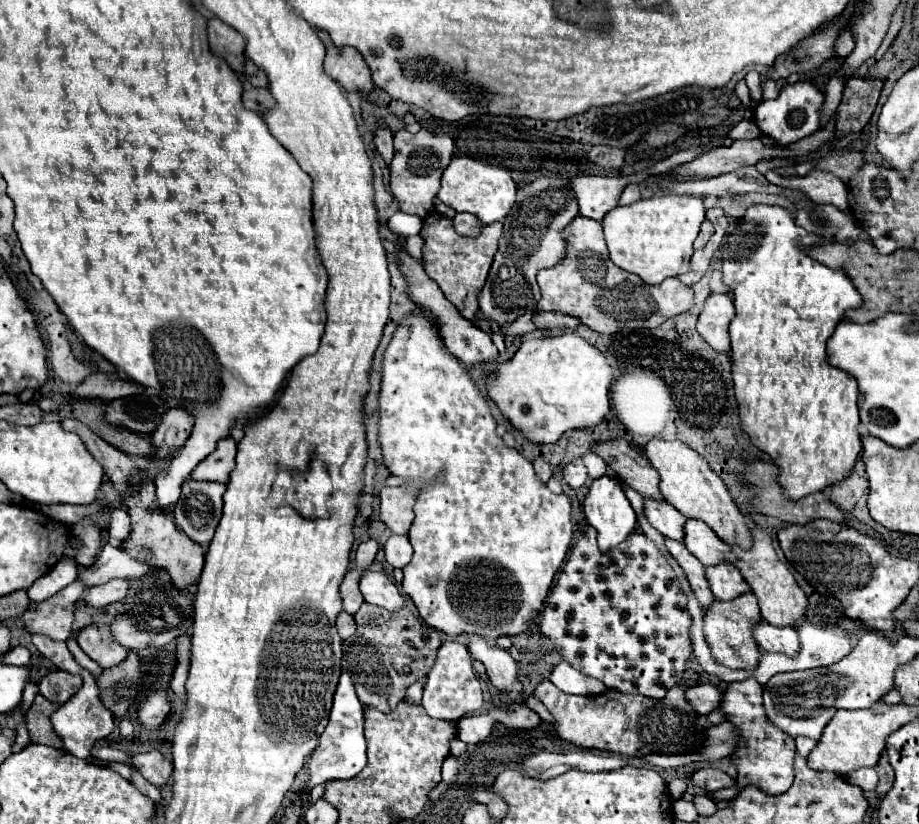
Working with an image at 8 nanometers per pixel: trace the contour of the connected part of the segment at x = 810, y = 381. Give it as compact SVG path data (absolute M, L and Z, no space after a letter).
M755 205L747 209L745 219L729 225L725 249L721 253L723 283L731 287L735 299L735 317L729 325L729 333L733 389L741 427L749 435L751 443L759 451L767 453L773 459L773 465L777 465L777 483L781 483L789 501L797 501L847 479L863 449L857 431L857 381L845 371L831 367L825 353L825 343L833 335L845 311L859 307L863 301L843 271L833 271L811 259L797 247L797 243L815 245L823 243L823 239L797 227L787 209Z

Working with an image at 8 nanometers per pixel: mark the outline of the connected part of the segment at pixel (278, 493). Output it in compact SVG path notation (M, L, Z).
M313 459L309 471L299 475L281 471L273 483L273 495L309 519L327 515L327 499L331 497L331 491L331 479L319 459Z

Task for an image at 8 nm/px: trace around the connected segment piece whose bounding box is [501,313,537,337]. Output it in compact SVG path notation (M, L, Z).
M525 313L525 315L521 315L521 319L515 319L515 321L509 323L509 325L501 325L501 333L503 333L503 335L521 337L521 335L527 335L527 333L535 331L537 327L533 325L531 315L533 315L533 313Z

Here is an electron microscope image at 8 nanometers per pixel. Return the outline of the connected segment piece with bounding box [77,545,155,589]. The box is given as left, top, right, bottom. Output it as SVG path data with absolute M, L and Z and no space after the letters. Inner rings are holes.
M105 545L99 559L91 567L81 569L77 579L83 581L85 589L89 589L89 587L107 583L107 581L111 581L115 577L121 577L121 579L143 577L143 575L149 575L153 569L155 567L149 565L149 563L131 559L123 549Z

